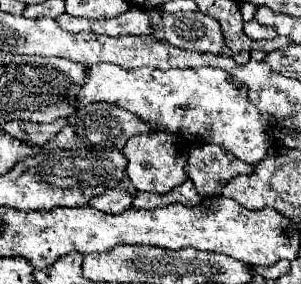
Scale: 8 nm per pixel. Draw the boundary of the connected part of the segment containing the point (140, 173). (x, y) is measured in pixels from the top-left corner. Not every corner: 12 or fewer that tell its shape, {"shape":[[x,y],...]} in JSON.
{"shape":[[137,134],[123,154],[137,190],[165,194],[187,180],[175,134]]}

